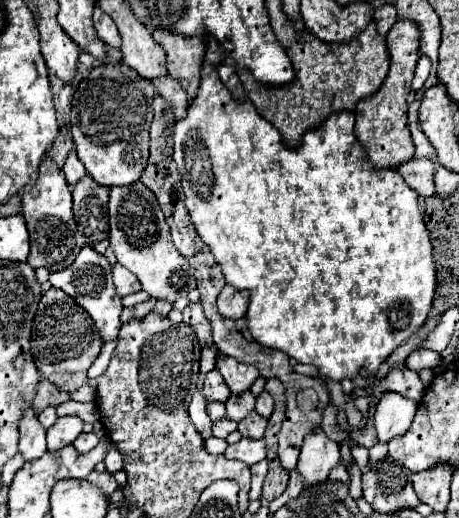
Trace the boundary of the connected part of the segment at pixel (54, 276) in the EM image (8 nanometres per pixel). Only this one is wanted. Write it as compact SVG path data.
M84 246L72 266L68 266L62 272L52 272L50 274L50 282L52 282L52 286L64 290L70 298L76 300L76 304L80 304L90 314L90 318L94 320L94 324L98 328L98 334L104 342L114 340L118 336L122 300L116 294L114 284L112 284L112 268L110 268L108 260L102 254L98 254L90 246Z

